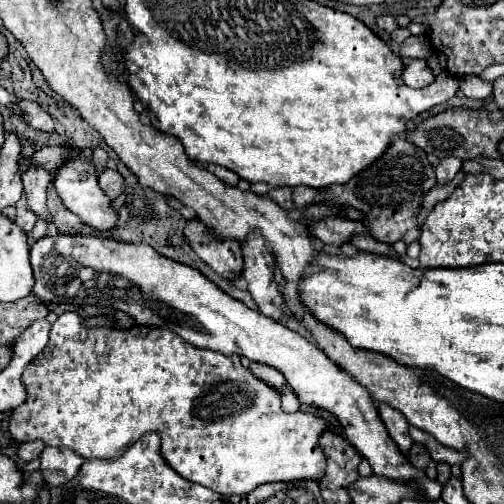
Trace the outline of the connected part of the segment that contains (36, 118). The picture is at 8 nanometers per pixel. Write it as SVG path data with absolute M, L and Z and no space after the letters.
M20 100L18 106L26 112L28 124L30 124L32 128L44 130L44 132L48 132L48 134L54 134L54 132L56 132L56 130L54 130L54 120L52 120L52 116L50 116L48 112L44 112L44 110L40 108L40 104L30 102L30 100Z

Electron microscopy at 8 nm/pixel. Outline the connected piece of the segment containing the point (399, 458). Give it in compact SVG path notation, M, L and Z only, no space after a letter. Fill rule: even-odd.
M92 234L42 236L30 248L30 264L36 280L32 294L48 304L90 304L122 310L130 314L136 324L172 328L172 332L196 348L218 350L226 356L246 356L280 370L300 402L324 408L338 418L344 436L368 458L376 476L404 484L414 482L424 500L440 500L442 486L410 464L408 456L400 452L396 442L388 436L378 408L364 386L342 372L314 342L230 298L196 268L170 260L148 244L126 244Z

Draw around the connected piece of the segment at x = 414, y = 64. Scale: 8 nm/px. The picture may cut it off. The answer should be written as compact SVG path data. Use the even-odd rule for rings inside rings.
M412 60L402 74L402 80L406 86L410 88L424 88L428 84L434 82L434 72L432 68L426 64L426 60Z

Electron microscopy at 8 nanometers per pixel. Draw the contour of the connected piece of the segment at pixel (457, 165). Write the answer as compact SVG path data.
M446 156L444 160L440 160L438 168L436 168L436 176L438 176L438 182L444 182L444 180L452 180L452 176L462 168L462 160L460 158L454 158L454 156Z

